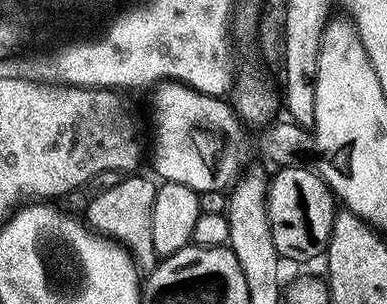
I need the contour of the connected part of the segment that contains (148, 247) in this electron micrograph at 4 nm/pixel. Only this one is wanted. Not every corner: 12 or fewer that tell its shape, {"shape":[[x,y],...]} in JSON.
{"shape":[[130,174],[89,207],[92,230],[148,273],[158,184]]}

